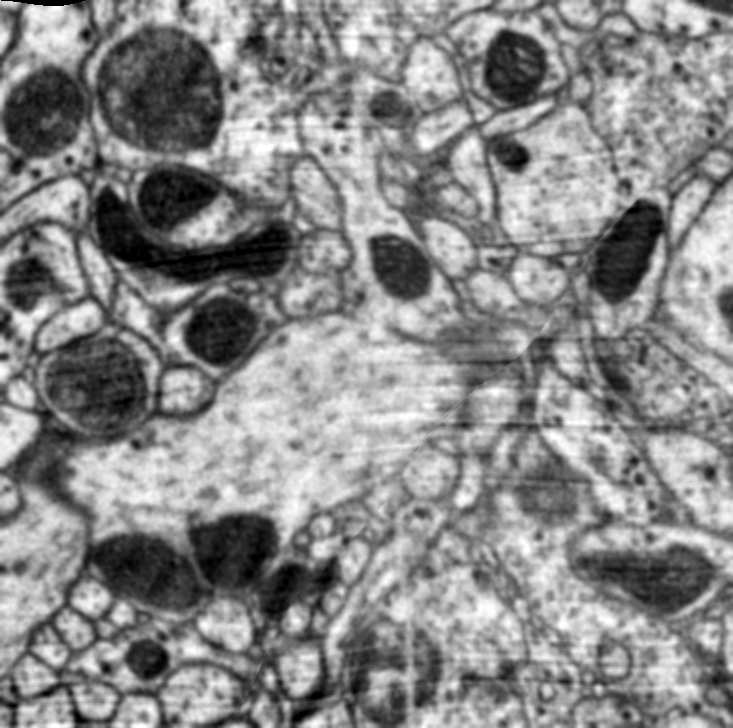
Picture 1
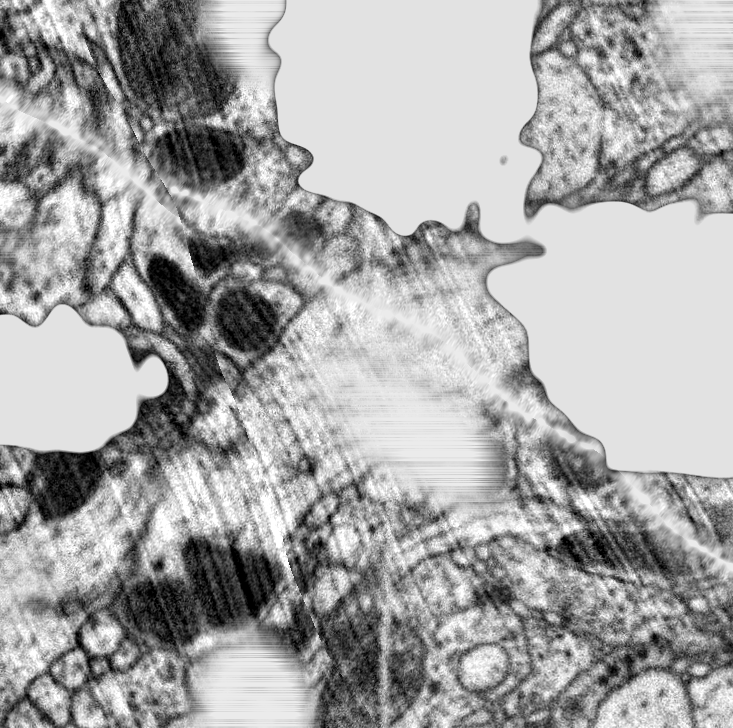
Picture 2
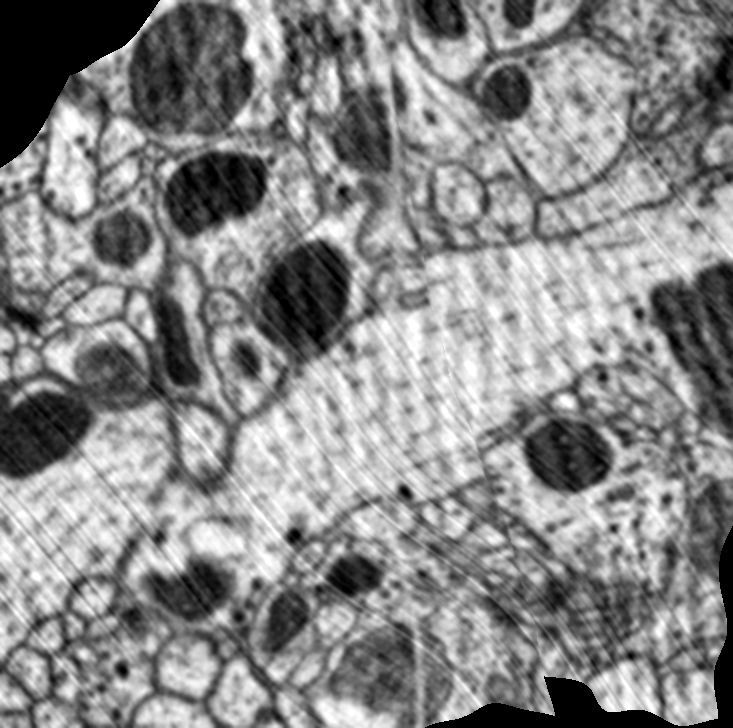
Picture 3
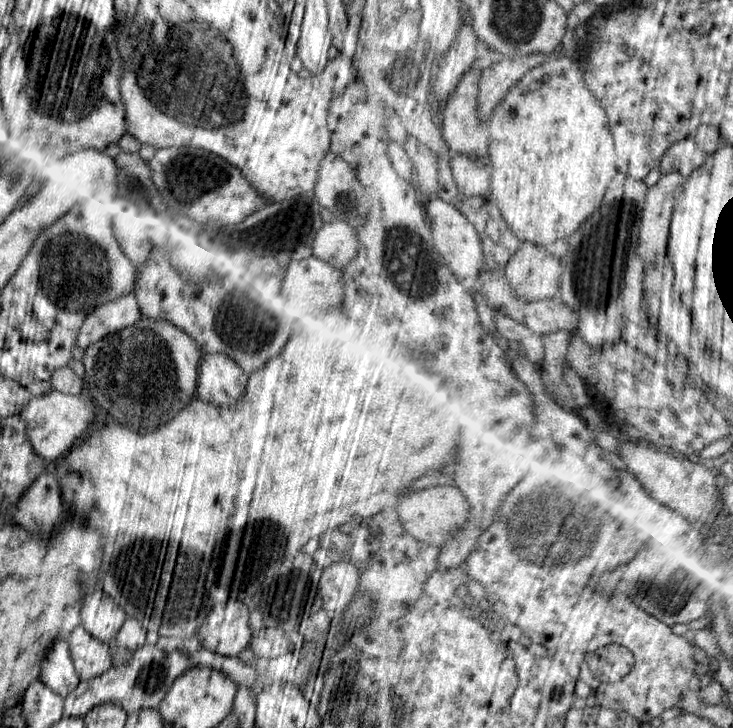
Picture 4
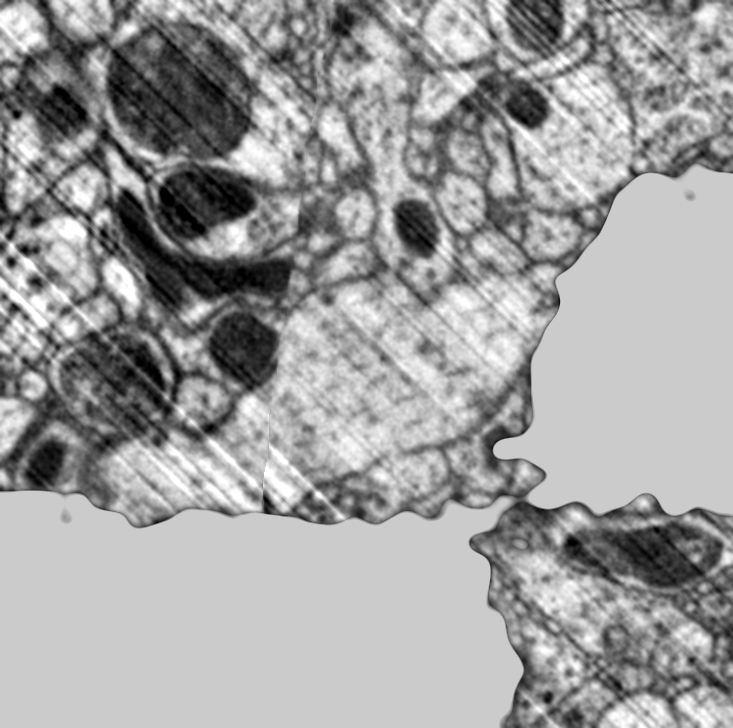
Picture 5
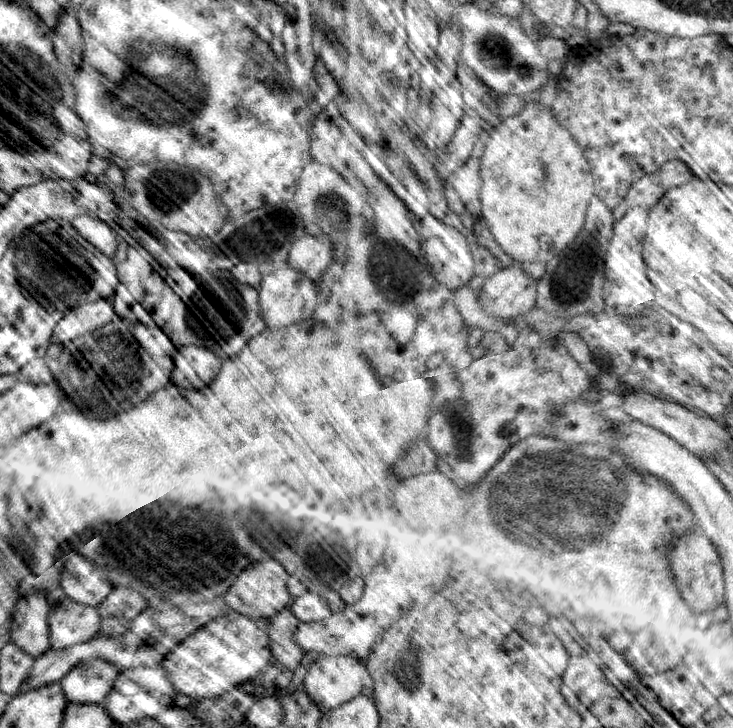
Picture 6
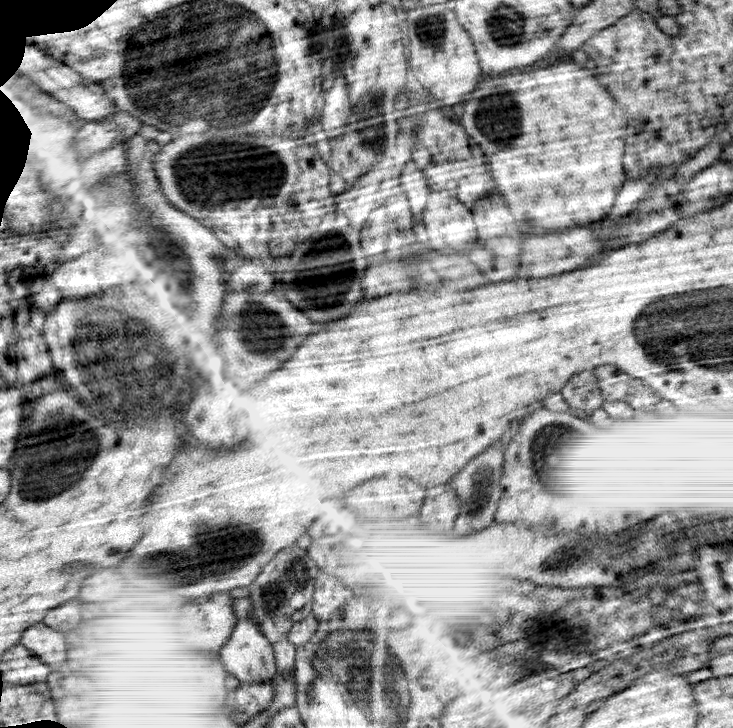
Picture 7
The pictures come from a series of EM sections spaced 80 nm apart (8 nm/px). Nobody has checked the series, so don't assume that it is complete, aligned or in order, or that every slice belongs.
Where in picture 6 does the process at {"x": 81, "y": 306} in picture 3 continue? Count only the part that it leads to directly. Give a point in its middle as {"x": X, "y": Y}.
{"x": 82, "y": 320}

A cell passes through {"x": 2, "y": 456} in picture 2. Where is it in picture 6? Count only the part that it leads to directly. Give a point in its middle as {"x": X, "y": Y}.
{"x": 9, "y": 415}

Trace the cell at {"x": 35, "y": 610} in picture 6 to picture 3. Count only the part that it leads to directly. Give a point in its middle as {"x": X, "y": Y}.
{"x": 33, "y": 672}

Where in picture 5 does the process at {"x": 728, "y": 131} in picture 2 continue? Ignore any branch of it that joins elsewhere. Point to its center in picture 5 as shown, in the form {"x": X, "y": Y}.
{"x": 725, "y": 147}

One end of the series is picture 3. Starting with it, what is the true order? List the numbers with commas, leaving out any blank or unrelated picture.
3, 7, 2, 5, 1, 4, 6

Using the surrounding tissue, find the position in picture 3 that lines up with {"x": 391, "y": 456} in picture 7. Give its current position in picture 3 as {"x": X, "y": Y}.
{"x": 380, "y": 484}

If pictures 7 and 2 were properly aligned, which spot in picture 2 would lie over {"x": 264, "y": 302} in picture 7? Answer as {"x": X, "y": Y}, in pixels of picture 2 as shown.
{"x": 247, "y": 294}

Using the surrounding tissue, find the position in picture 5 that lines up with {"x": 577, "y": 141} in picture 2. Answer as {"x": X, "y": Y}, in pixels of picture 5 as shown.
{"x": 611, "y": 142}

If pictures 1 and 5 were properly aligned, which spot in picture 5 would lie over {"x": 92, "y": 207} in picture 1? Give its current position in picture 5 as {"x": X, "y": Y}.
{"x": 114, "y": 209}

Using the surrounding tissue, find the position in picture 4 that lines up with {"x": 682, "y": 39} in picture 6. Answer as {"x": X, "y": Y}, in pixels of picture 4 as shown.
{"x": 701, "y": 2}

